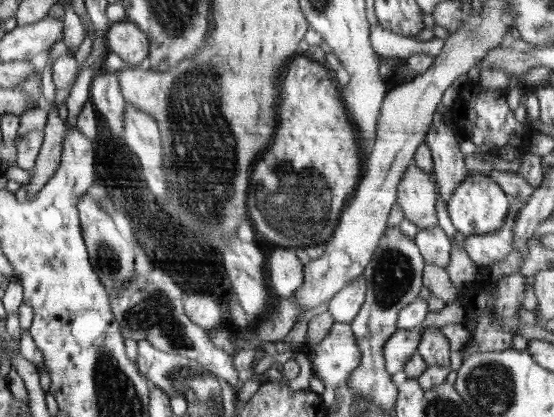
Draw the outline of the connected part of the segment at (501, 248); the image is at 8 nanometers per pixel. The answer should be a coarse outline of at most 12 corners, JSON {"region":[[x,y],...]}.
{"region":[[518,209],[486,235],[466,237],[465,252],[479,267],[502,261],[514,248]]}

